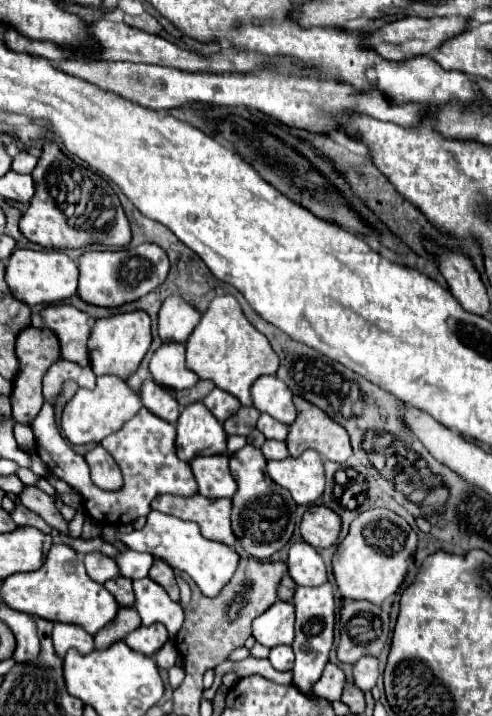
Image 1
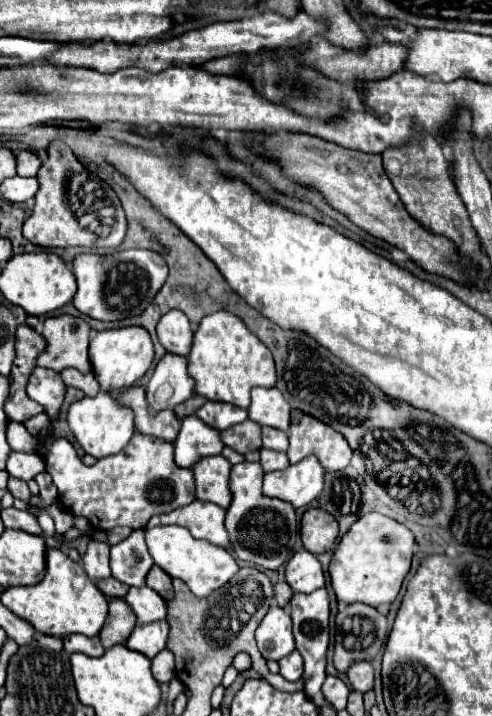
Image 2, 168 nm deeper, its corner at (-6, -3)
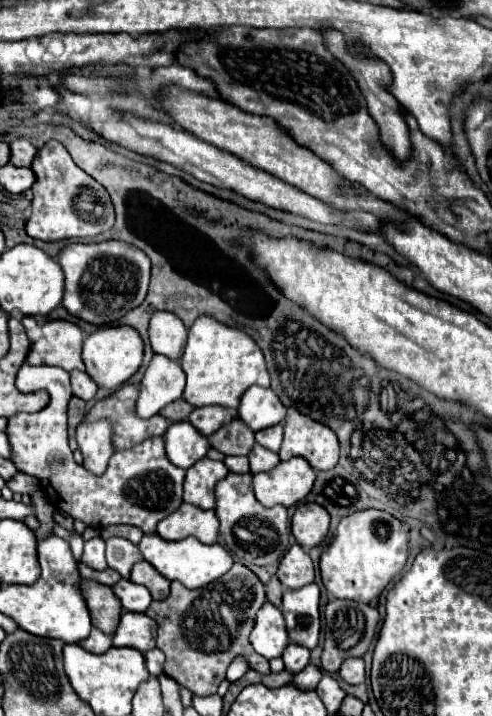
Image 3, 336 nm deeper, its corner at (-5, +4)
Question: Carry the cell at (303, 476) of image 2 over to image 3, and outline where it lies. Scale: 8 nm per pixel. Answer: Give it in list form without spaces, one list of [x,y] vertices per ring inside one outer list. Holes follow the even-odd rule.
[[[293,457],[267,473],[253,475],[253,493],[265,507],[291,507],[309,495],[313,481],[315,471],[311,465],[301,457]]]

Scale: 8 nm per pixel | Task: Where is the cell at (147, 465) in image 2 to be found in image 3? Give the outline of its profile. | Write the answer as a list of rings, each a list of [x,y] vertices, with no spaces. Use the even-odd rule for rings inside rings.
[[[25,363],[17,373],[15,385],[23,393],[47,389],[51,395],[51,401],[43,411],[9,417],[5,433],[11,445],[11,461],[21,473],[35,477],[41,483],[41,489],[55,509],[65,511],[73,519],[81,519],[95,529],[123,523],[139,527],[143,533],[155,533],[157,521],[165,519],[183,503],[181,489],[185,471],[167,461],[161,437],[151,437],[129,451],[113,453],[107,471],[101,477],[95,477],[73,461],[67,443],[67,403],[73,397],[69,373],[59,367],[33,367]]]

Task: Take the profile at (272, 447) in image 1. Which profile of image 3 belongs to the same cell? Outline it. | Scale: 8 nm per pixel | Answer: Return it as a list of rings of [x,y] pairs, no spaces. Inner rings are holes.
[[[257,443],[253,445],[253,449],[251,449],[251,453],[247,457],[249,457],[249,465],[251,465],[253,473],[269,471],[279,463],[279,455],[277,453],[273,453],[273,451],[257,445]]]

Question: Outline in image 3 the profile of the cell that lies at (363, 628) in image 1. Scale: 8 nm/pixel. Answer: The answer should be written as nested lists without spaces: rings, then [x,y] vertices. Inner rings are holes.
[[[329,601],[325,607],[325,643],[321,653],[321,669],[337,673],[341,663],[349,657],[363,657],[379,627],[379,611],[357,601]]]

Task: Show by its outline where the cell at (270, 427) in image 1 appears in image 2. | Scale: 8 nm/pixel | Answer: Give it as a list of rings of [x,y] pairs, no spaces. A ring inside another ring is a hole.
[[[262,428],[262,446],[278,452],[288,450],[288,436],[278,428]]]

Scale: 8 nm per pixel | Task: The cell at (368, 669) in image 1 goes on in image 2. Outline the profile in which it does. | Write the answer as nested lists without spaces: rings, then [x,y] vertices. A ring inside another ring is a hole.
[[[356,662],[348,668],[348,680],[354,690],[358,692],[368,692],[374,688],[374,668],[370,662]]]

